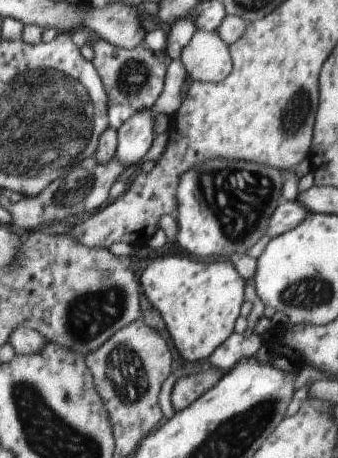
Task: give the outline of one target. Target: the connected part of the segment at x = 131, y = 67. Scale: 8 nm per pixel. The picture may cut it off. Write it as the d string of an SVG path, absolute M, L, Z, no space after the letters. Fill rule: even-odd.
M91 38L86 46L93 58L93 65L104 83L108 97L108 125L118 130L121 124L138 111L150 109L164 90L167 66L164 54L155 53L139 44L126 50L111 45L101 38Z

